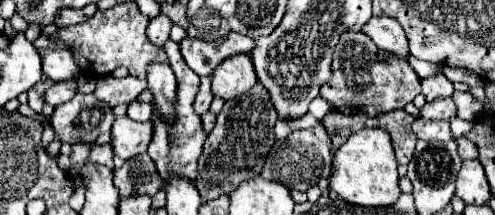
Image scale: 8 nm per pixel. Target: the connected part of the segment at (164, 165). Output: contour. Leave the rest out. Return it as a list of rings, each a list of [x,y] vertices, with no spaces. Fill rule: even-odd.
[[[168,40],[164,44],[164,50],[168,54],[170,66],[172,66],[172,70],[176,74],[176,80],[178,80],[178,102],[176,102],[178,122],[176,122],[176,126],[164,126],[164,124],[158,122],[160,118],[156,118],[156,112],[154,112],[152,122],[156,126],[156,134],[152,138],[154,140],[152,146],[148,146],[148,156],[156,162],[162,180],[168,178],[168,170],[176,170],[176,174],[188,174],[188,178],[196,180],[196,162],[198,162],[198,156],[200,156],[200,150],[202,150],[202,144],[204,144],[204,138],[206,138],[206,134],[202,130],[200,116],[192,110],[192,102],[194,102],[194,96],[196,96],[200,78],[192,70],[188,70],[188,66],[184,64],[184,58],[180,54],[180,44],[178,42]]]

